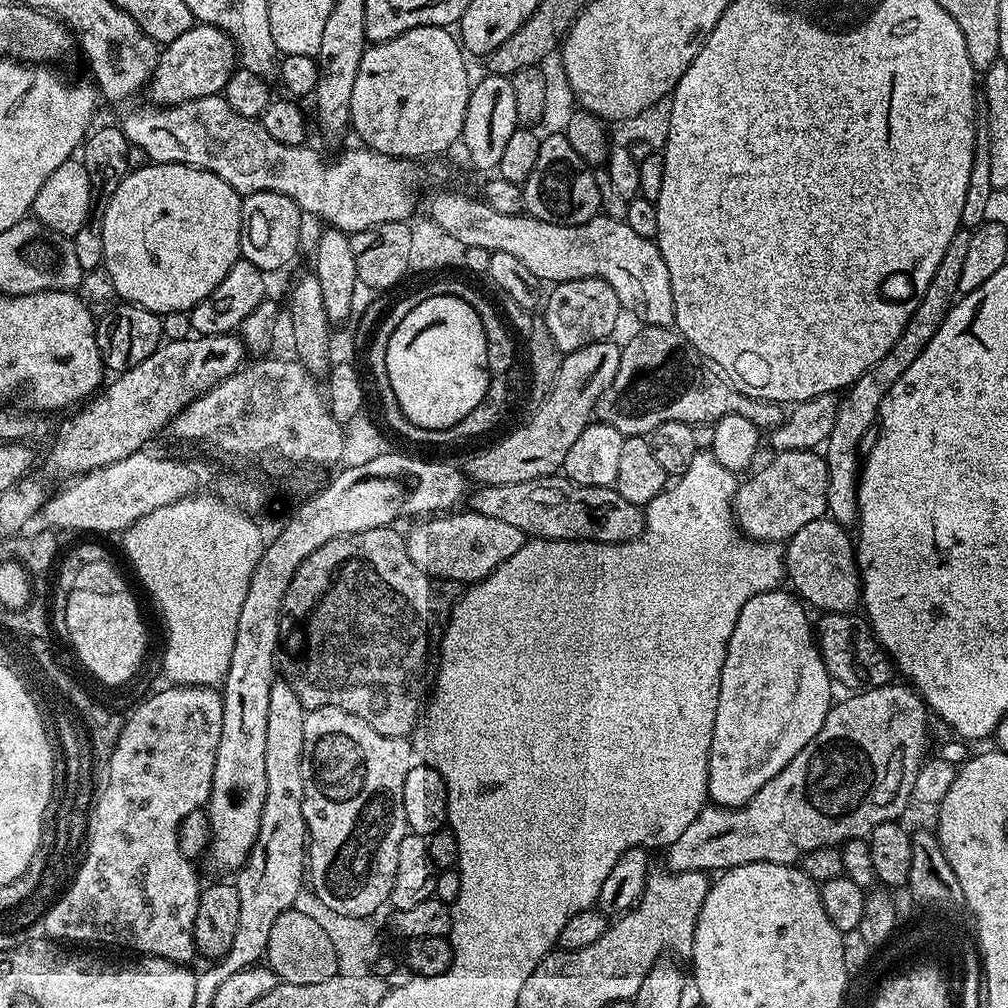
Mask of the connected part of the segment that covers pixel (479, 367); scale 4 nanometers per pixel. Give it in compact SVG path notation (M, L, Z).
M456 296L434 297L419 303L390 337L390 346L386 349L386 374L402 414L419 427L441 431L466 418L486 394L489 381L486 330L482 330L482 318L478 318L474 306Z

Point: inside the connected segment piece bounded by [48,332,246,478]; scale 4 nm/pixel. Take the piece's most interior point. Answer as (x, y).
(142, 401)

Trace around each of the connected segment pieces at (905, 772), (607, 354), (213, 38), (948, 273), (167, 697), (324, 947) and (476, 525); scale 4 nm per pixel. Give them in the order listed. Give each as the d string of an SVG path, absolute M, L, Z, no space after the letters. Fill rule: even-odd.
M904 682L864 688L857 696L846 697L841 704L833 703L822 730L750 802L740 808L706 806L700 811L698 818L666 849L667 871L723 870L750 862L795 865L810 850L843 846L850 840L867 837L882 822L899 821L900 815L913 803L915 776L926 760L928 720L928 705L915 688Z
M612 338L599 340L567 353L567 364L560 371L556 389L552 391L551 399L540 408L539 416L524 431L487 452L487 455L480 456L471 466L473 474L468 477L469 481L483 486L557 475L564 467L570 446L574 446L578 434L582 434L593 419L598 398L610 386L610 382L614 382L614 374L618 374L621 345L614 341Z
M193 23L192 28L186 30L186 34L178 34L174 42L163 45L150 81L151 103L156 106L167 106L223 93L226 82L237 67L236 43L214 26Z
M961 230L950 238L950 246L946 246L946 254L942 254L942 262L938 262L938 270L934 270L934 278L930 278L930 286L926 286L926 294L922 294L922 302L918 302L918 310L910 314L910 322L906 322L906 330L890 346L890 350L877 364L870 366L866 374L862 374L853 384L849 384L846 391L839 397L838 414L834 418L834 430L830 430L828 439L822 448L822 455L828 467L828 510L827 515L845 526L855 525L858 520L858 498L856 488L860 485L861 461L856 461L860 452L860 439L868 428L877 423L882 398L898 382L906 370L914 363L914 358L926 350L930 338L938 334L938 326L952 309L954 297L959 293L959 279L962 264L969 253L972 233Z
M167 686L168 688L161 687L154 694L153 700L150 701L150 706L145 705L140 709L140 712L136 713L131 722L125 722L125 729L119 735L118 742L114 746L112 758L109 759L109 784L99 789L99 794L102 795L104 801L102 801L102 810L92 816L92 819L88 821L88 849L84 852L84 861L80 864L80 869L76 872L76 877L71 880L70 883L63 889L62 895L47 909L42 917L42 923L44 923L43 935L50 941L64 942L62 940L73 940L73 945L84 946L80 944L117 944L120 948L129 948L132 954L139 954L141 957L157 956L160 959L168 959L172 963L178 963L187 965L191 956L197 955L196 943L194 942L194 918L198 914L198 902L200 901L200 893L202 891L202 883L196 877L197 865L193 861L187 860L182 854L182 850L178 846L178 830L182 826L182 818L186 818L186 814L191 812L199 812L207 805L210 798L210 790L212 789L212 783L214 782L214 758L218 754L218 738L222 738L222 702L224 701L223 695L215 687L212 686Z
M293 910L278 914L270 930L270 942L266 953L267 967L276 975L277 981L295 985L313 985L334 978L338 972L337 955L326 931L306 914Z
M464 510L436 514L413 523L416 525L406 532L406 543L414 566L433 578L441 576L444 582L475 582L490 575L510 558L510 554L522 550L526 537L518 526L510 526L499 518L486 518L486 514L471 510L460 511Z

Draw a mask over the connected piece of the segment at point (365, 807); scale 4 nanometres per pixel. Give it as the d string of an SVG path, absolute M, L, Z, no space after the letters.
M313 708L304 718L304 745L302 746L302 786L304 787L304 801L302 814L304 824L308 827L308 841L306 844L306 876L310 881L310 888L322 902L326 902L331 910L336 910L342 915L374 917L376 911L383 904L387 905L392 899L394 874L398 870L398 845L408 832L406 810L402 806L402 786L406 786L406 774L410 774L414 757L412 757L411 739L402 736L387 736L378 734L374 726L362 722L354 714L346 714L346 710L337 708Z

